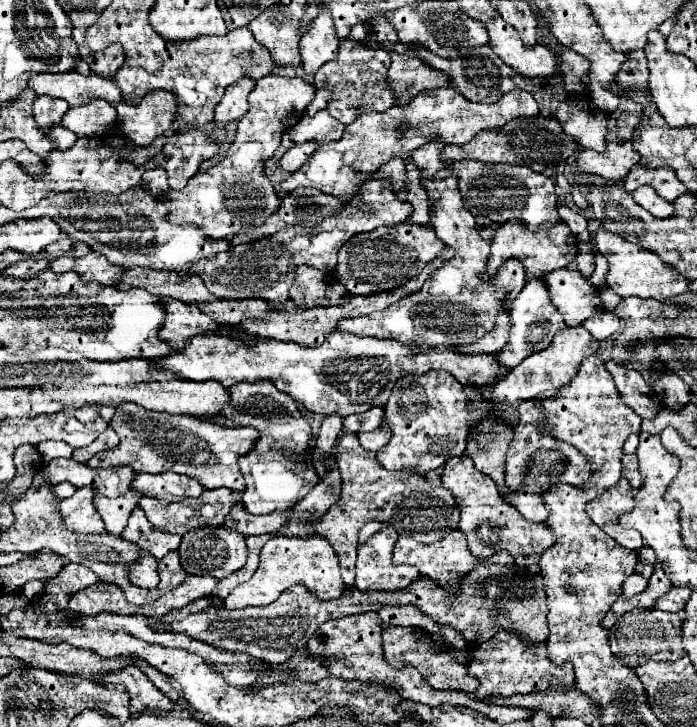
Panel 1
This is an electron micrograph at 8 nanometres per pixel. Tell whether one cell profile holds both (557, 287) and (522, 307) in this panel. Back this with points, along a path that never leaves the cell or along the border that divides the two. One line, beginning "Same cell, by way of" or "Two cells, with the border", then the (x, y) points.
Two cells, with the border (542, 278), (546, 284), (550, 301), (562, 314), (567, 328)

